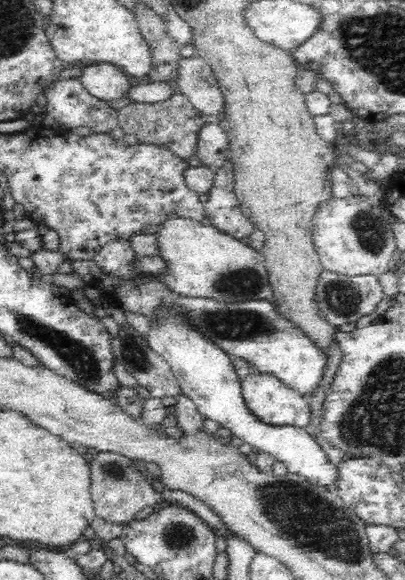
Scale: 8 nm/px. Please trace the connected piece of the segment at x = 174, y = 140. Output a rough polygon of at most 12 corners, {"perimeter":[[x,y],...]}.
{"perimeter":[[181,92],[118,109],[139,143],[196,156],[202,126],[215,122]]}

